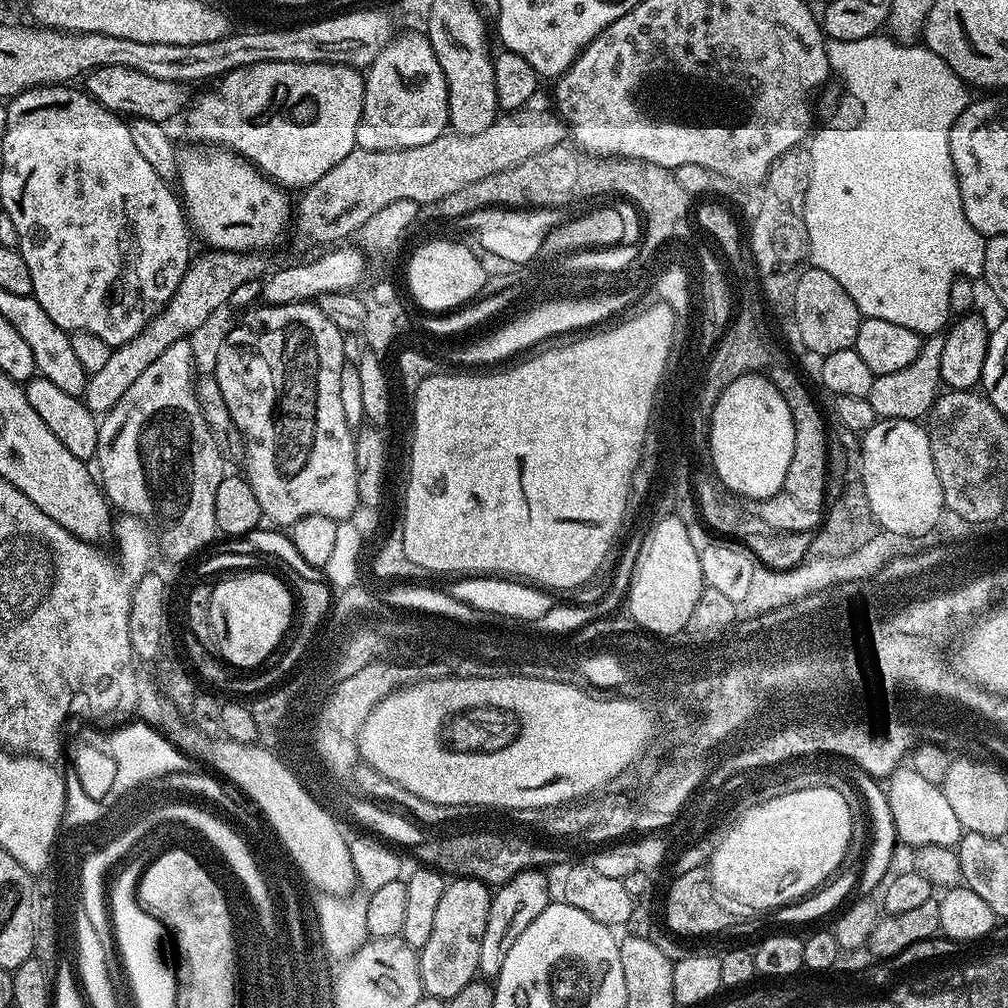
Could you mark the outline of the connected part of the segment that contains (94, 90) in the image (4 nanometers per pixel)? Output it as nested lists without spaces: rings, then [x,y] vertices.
[[[126,66],[94,68],[83,77],[82,84],[88,95],[93,96],[102,106],[106,106],[106,110],[127,114],[132,118],[152,119],[160,124],[168,122],[171,116],[176,116],[179,112],[181,115],[190,103],[189,89],[185,85],[168,82],[162,78],[152,78],[150,74]]]

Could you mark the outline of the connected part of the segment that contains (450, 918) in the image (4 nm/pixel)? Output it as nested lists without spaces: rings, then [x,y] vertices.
[[[452,878],[445,883],[442,899],[438,902],[438,910],[434,914],[434,930],[426,941],[426,946],[419,949],[420,981],[424,987],[423,995],[443,1002],[450,1001],[454,994],[458,994],[468,983],[477,979],[480,967],[478,966],[478,949],[482,946],[482,934],[486,934],[486,918],[490,914],[492,892],[489,885],[481,880],[467,878]]]

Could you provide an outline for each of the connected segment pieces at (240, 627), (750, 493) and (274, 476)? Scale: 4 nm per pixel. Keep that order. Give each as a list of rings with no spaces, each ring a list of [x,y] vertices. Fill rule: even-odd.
[[[244,570],[212,584],[210,626],[219,655],[232,668],[258,669],[276,647],[275,652],[285,643],[294,624],[294,596],[289,585],[284,585],[274,573],[264,571]]]
[[[745,374],[734,378],[734,382],[730,382],[724,387],[724,392],[717,398],[716,404],[713,406],[708,434],[708,447],[712,455],[715,479],[723,487],[727,488],[729,492],[737,496],[743,496],[746,499],[768,499],[772,495],[778,495],[782,492],[784,483],[786,482],[786,470],[790,470],[790,458],[794,454],[794,422],[790,418],[790,406],[786,406],[782,394],[776,389],[772,380],[763,374]]]
[[[312,302],[299,304],[270,304],[259,306],[252,312],[252,324],[244,324],[233,327],[232,332],[222,346],[219,347],[215,378],[218,388],[222,392],[226,407],[230,412],[233,426],[240,431],[244,438],[244,458],[242,460],[243,475],[249,486],[254,490],[254,496],[258,498],[258,506],[265,517],[273,520],[276,526],[291,526],[306,515],[322,514],[331,520],[347,521],[355,517],[360,503],[358,494],[358,478],[355,468],[356,437],[353,429],[346,426],[346,414],[342,410],[341,379],[346,359],[344,356],[343,342],[345,333],[326,314],[322,314],[319,306]]]

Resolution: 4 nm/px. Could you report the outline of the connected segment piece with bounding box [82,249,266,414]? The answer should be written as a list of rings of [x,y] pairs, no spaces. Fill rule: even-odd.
[[[208,250],[206,254],[200,253],[189,261],[186,274],[183,275],[178,288],[170,298],[158,315],[154,317],[142,330],[142,333],[133,338],[130,343],[124,343],[118,348],[112,349],[110,359],[102,366],[102,368],[89,375],[87,386],[82,393],[82,399],[92,412],[103,414],[108,412],[117,404],[118,398],[122,398],[126,390],[134,384],[135,379],[150,366],[154,359],[158,358],[167,347],[172,346],[174,342],[189,337],[201,324],[210,318],[210,316],[224,308],[224,304],[244,285],[256,279],[264,270],[266,264],[258,252],[238,252],[238,251],[222,251]]]

